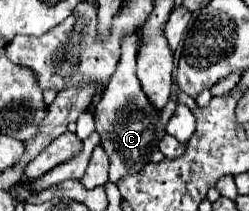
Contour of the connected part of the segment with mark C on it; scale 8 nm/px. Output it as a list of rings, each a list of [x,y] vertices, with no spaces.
[[[138,33],[124,35],[120,39],[120,59],[116,71],[102,91],[100,101],[94,105],[96,131],[100,135],[100,145],[110,157],[110,181],[114,183],[124,175],[140,171],[144,163],[150,163],[152,153],[158,151],[158,143],[166,135],[160,121],[160,111],[150,103],[136,77],[136,51]]]

